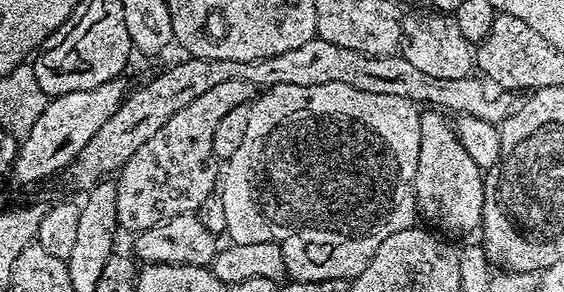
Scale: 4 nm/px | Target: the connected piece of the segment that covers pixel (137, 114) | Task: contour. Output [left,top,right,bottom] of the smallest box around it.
[63,38,519,193]

